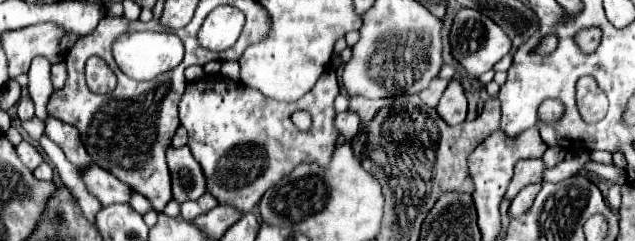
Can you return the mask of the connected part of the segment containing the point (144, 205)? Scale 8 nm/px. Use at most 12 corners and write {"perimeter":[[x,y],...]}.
{"perimeter":[[139,192],[131,194],[131,208],[139,214],[153,210],[145,196]]}

